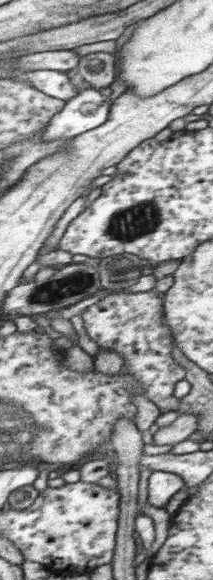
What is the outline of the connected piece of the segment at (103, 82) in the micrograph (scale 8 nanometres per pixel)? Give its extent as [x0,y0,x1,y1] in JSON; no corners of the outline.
[76,52,115,89]

